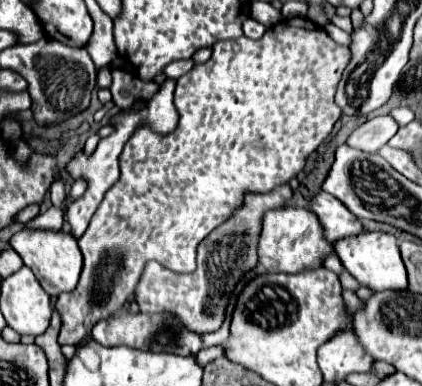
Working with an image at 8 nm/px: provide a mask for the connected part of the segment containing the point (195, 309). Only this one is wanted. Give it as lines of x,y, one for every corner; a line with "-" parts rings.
289,185
275,189
275,193
247,197
247,201
243,201
243,207
239,209
239,213
235,213
235,217
231,217
231,221
227,221
227,225
221,225
219,229
215,229
215,233
209,233
199,243
197,269
193,273
181,275
181,273
161,267
155,261
149,261
139,285
135,289
139,309
143,313
171,313
183,323
183,327
187,331
197,333
197,335
217,331
223,325
229,297
235,291
237,283
243,279
245,273
255,269
255,265
259,263
257,243
261,237
263,215
271,209
279,209
279,207
287,205
289,199
291,199

